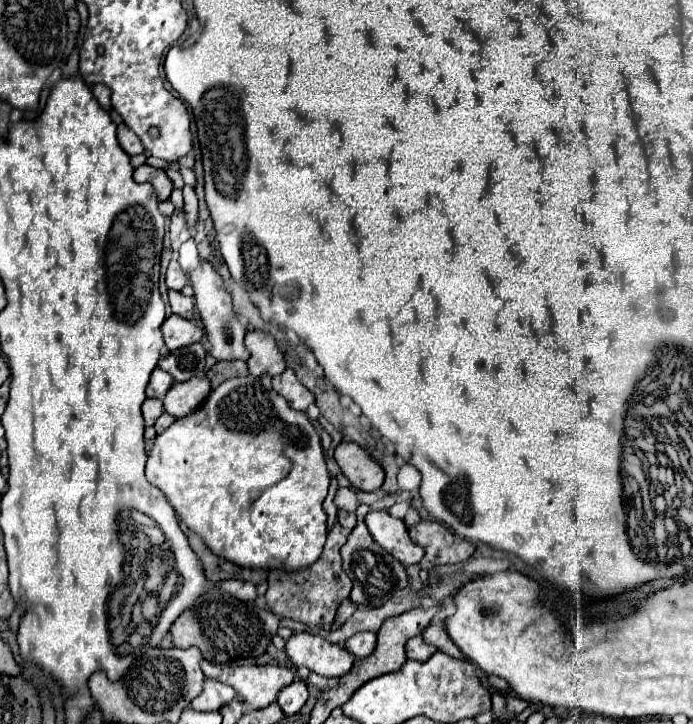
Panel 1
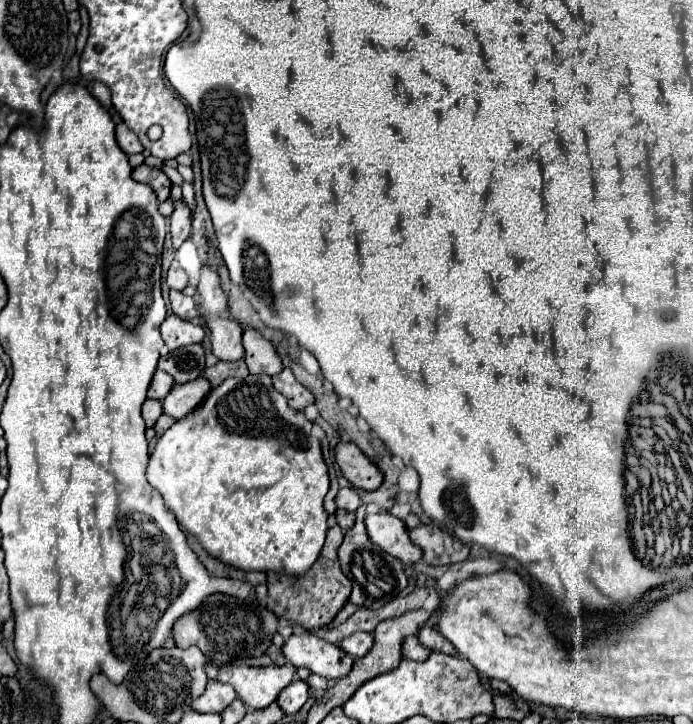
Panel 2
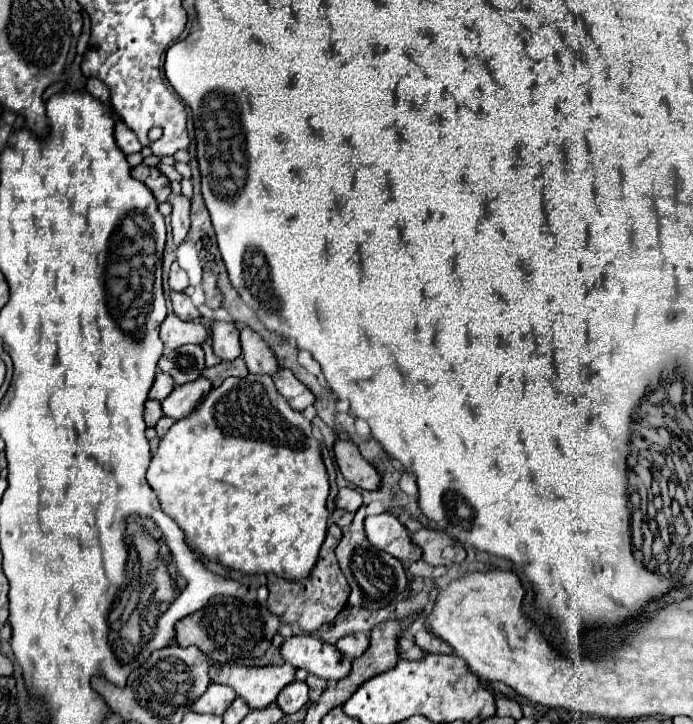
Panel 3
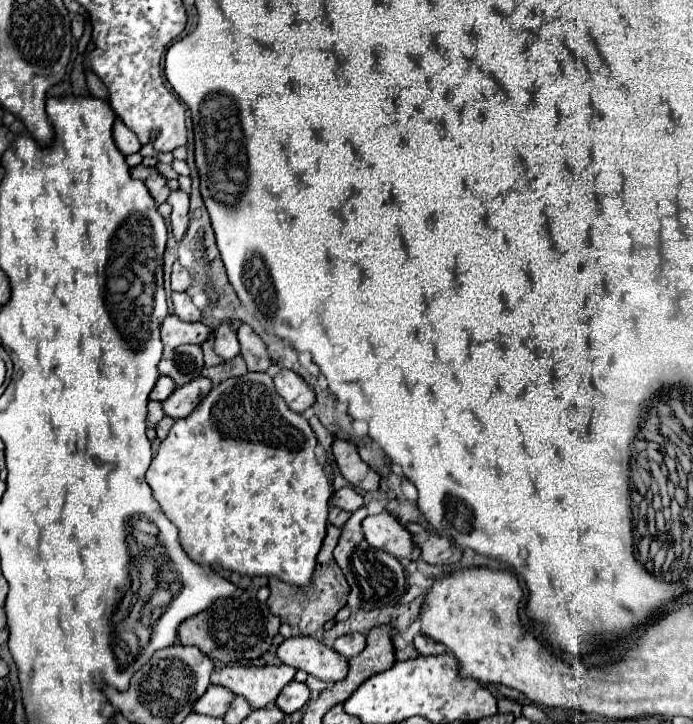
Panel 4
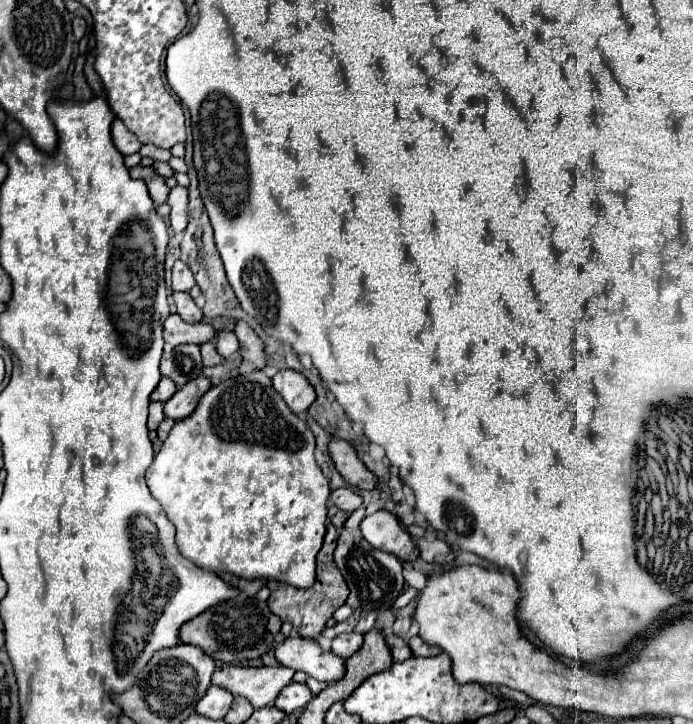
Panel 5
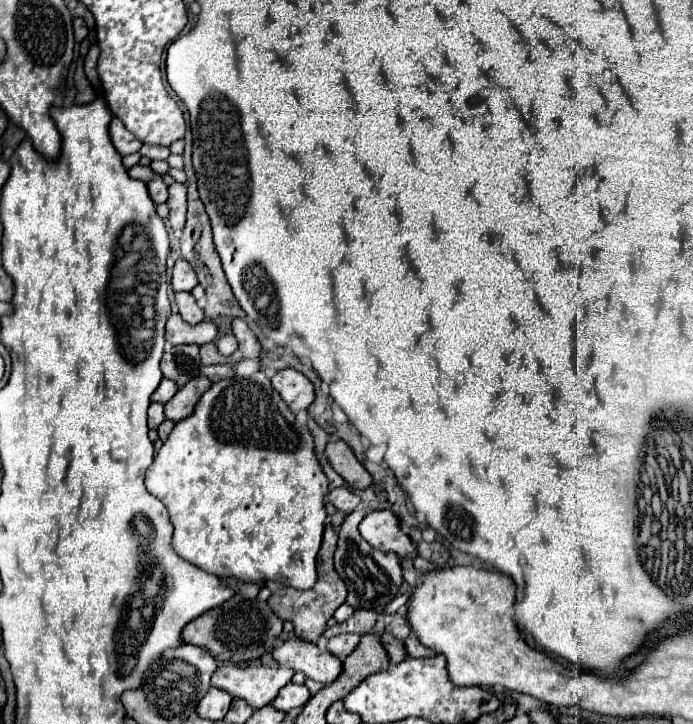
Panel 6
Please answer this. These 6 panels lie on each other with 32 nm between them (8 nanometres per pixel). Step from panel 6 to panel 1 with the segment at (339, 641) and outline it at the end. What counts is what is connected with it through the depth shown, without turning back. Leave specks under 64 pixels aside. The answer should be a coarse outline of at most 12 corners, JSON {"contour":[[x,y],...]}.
{"contour":[[358,632],[346,644],[356,658],[376,648],[376,632]]}

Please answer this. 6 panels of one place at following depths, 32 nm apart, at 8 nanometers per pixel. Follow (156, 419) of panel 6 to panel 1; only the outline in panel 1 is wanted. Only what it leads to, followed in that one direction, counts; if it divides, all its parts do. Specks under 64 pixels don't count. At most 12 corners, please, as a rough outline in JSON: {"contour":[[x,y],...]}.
{"contour":[[146,398],[142,404],[146,426],[154,426],[164,412],[162,400]]}

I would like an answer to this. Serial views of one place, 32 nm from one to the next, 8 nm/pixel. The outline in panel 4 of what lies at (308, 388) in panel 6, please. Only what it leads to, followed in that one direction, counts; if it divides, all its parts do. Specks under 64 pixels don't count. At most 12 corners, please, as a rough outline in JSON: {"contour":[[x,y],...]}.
{"contour":[[292,370],[274,376],[276,392],[294,412],[314,404],[312,388]]}

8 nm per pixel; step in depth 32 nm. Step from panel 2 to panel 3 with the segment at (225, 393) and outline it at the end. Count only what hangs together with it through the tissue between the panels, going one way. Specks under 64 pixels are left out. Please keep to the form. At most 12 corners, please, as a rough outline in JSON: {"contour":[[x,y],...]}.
{"contour":[[226,378],[146,480],[194,552],[304,580],[326,538],[312,424]]}

